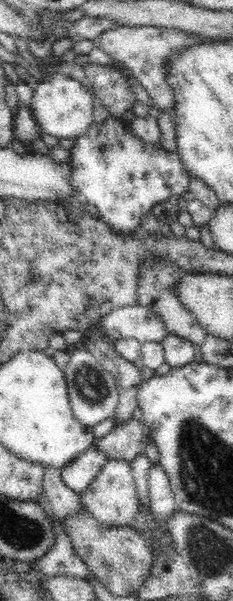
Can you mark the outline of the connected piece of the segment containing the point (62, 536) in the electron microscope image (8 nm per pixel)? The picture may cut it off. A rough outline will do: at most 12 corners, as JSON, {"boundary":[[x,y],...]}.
{"boundary":[[47,495],[36,501],[52,520],[56,541],[30,569],[48,577],[87,580],[88,566],[74,551]]}

